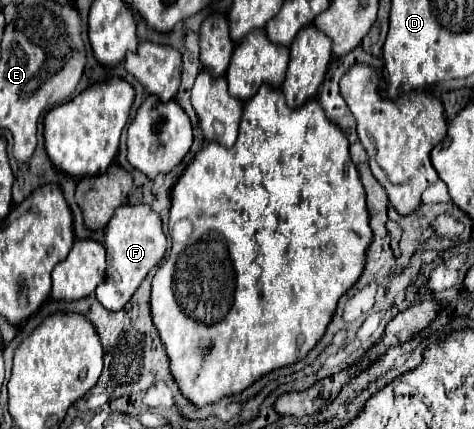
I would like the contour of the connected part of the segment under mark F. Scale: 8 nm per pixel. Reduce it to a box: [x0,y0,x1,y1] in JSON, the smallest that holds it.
[96,204,170,310]

